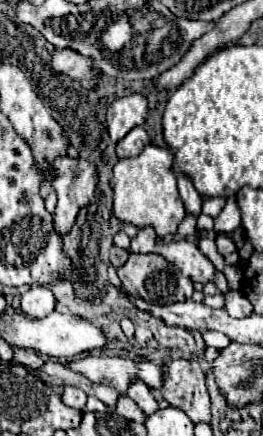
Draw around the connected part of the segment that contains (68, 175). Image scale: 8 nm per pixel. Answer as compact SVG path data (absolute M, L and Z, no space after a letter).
M59 155L53 161L55 177L53 189L57 191L57 209L55 209L55 225L57 233L67 233L75 223L81 205L87 205L93 199L97 173L95 167L87 161L73 159L69 155Z

